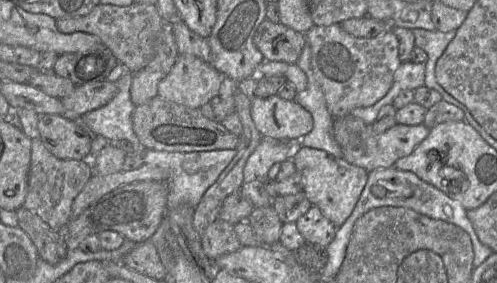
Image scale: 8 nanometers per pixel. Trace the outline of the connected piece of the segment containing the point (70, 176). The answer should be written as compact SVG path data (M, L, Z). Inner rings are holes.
M31 139L31 161L23 208L38 215L51 229L63 231L69 223L72 204L93 175L92 160L58 159L40 139Z

